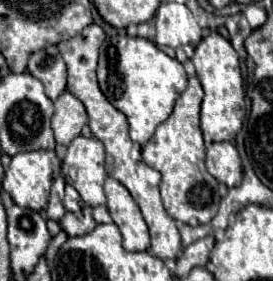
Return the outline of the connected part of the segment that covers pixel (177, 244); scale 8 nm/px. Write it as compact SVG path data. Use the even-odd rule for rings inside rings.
M89 24L85 30L81 30L81 34L77 34L71 40L59 42L57 48L61 50L61 56L67 64L67 90L79 98L87 110L89 116L89 128L93 132L93 136L97 140L103 142L105 152L107 152L107 160L105 160L105 170L111 178L119 180L133 196L133 200L137 202L137 206L141 208L141 214L149 226L151 232L151 252L157 258L175 258L181 252L181 236L177 230L175 220L165 212L161 196L159 196L159 182L161 182L161 174L153 168L149 168L143 158L141 158L141 148L129 138L129 124L127 118L105 98L105 94L99 90L97 84L97 54L101 44L105 42L105 30L99 24Z

